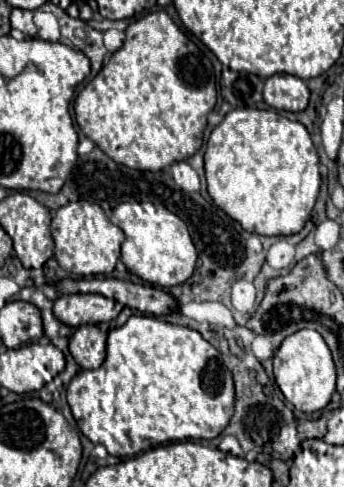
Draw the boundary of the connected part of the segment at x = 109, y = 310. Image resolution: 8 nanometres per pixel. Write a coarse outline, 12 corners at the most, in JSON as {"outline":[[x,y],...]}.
{"outline":[[72,293],[56,299],[54,315],[70,327],[118,317],[116,301]]}

